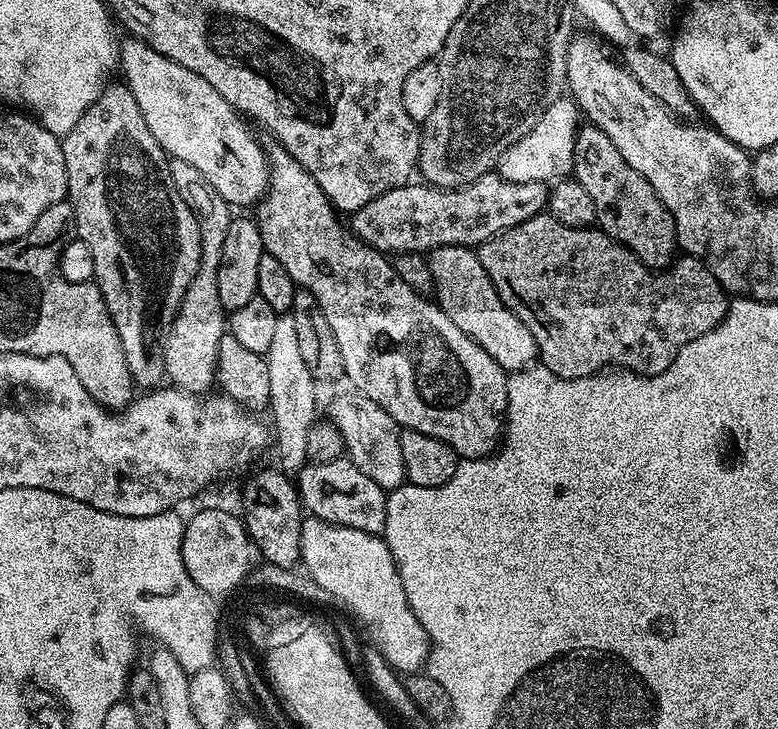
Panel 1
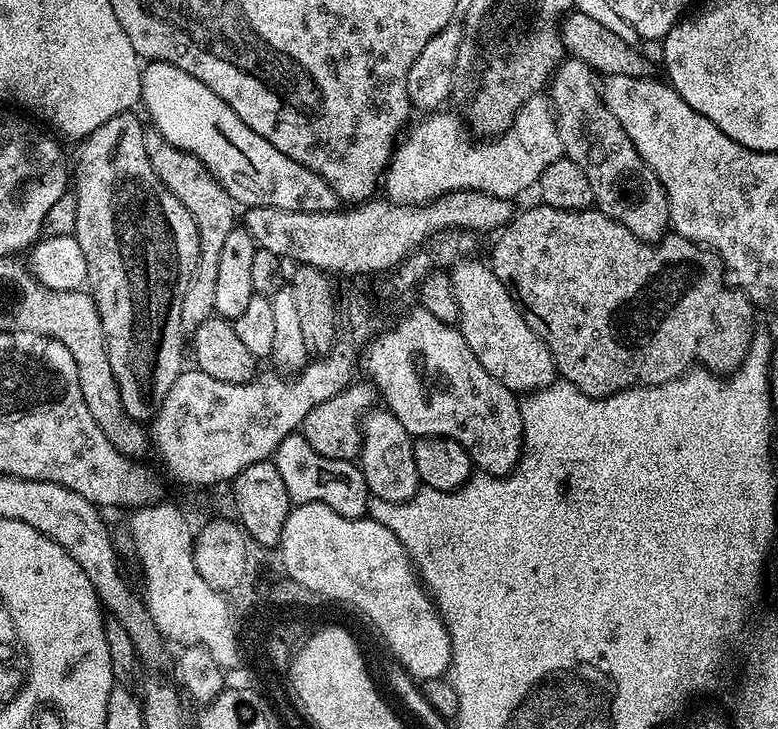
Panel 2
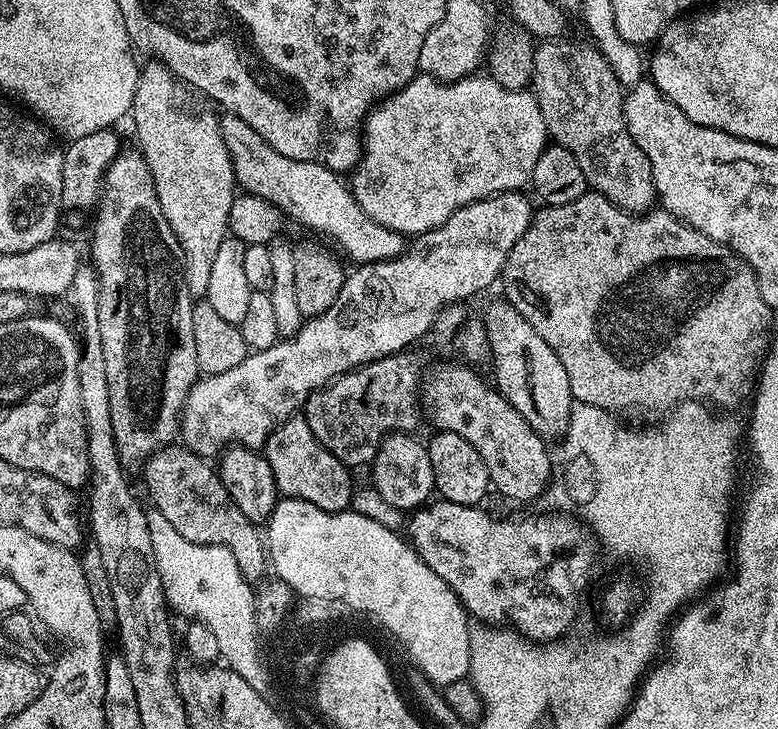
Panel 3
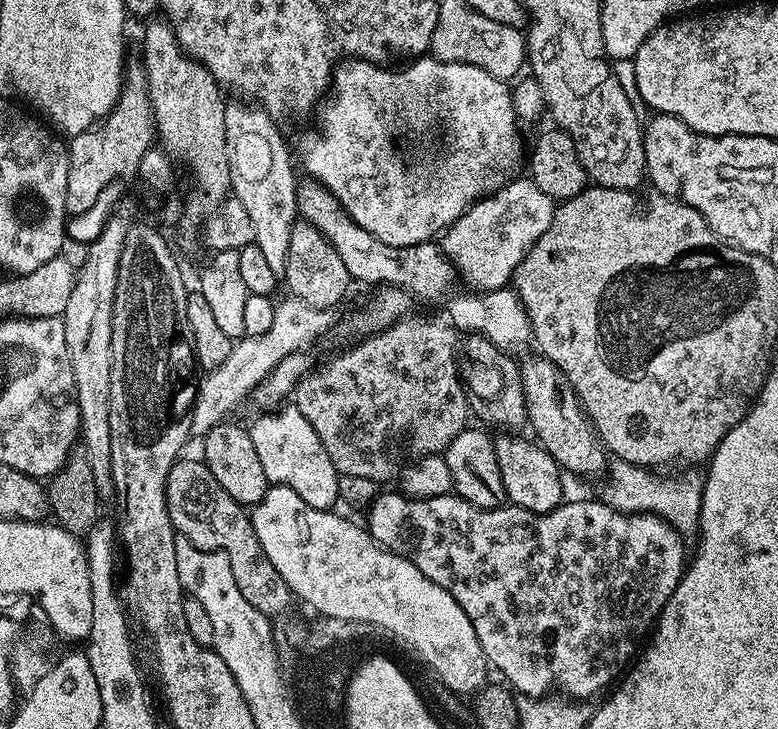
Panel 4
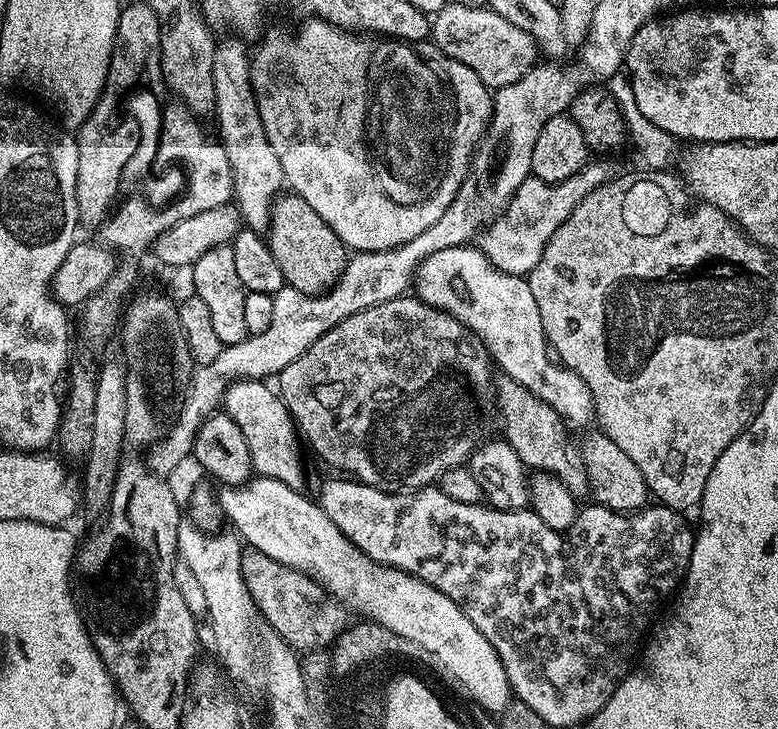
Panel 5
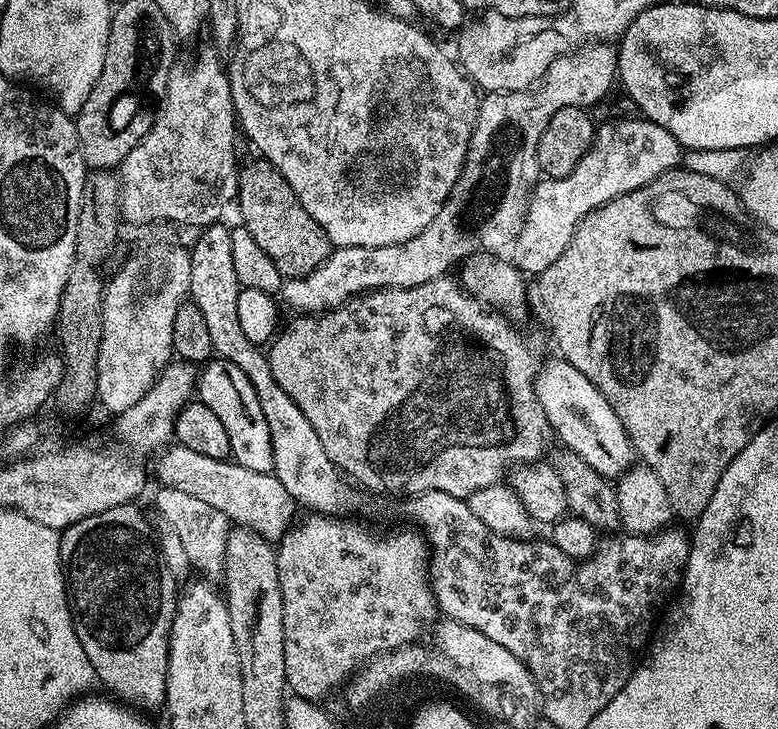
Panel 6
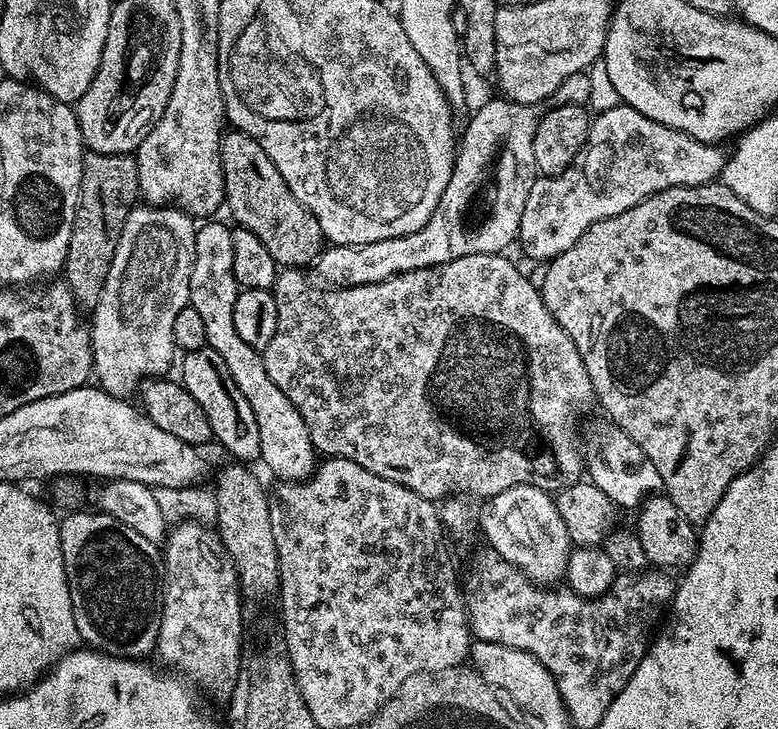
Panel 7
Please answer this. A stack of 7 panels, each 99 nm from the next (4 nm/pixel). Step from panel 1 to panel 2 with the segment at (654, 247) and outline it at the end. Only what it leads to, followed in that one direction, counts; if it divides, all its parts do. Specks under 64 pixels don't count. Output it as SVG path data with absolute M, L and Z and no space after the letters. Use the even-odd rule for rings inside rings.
M561 60L546 92L556 117L563 155L586 174L595 207L614 222L626 226L639 240L663 240L670 228L668 195L654 170L638 154L634 142L630 142L626 130L622 130L622 122L606 110L592 68L580 60Z

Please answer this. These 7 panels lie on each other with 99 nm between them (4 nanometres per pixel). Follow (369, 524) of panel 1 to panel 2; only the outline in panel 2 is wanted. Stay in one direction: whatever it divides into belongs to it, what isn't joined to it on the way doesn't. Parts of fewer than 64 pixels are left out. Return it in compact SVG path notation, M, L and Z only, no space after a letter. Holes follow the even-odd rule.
M294 431L286 438L282 438L274 457L274 463L278 474L282 474L282 482L286 485L286 494L292 499L293 505L321 504L330 506L330 510L342 514L342 518L354 518L355 520L361 519L367 513L370 493L364 472L351 460L320 456L318 450L314 450L314 446L310 446L310 442L306 442L306 438L299 431Z

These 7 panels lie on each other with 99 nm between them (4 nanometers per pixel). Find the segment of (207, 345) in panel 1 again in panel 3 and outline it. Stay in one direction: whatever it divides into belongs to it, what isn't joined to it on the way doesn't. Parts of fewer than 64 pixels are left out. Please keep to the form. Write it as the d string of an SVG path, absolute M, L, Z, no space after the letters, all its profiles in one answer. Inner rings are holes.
M149 59L147 63L148 65L140 68L130 121L132 120L133 126L136 127L136 140L140 143L137 144L138 150L144 156L146 166L152 175L162 214L166 214L166 222L170 222L180 243L188 294L193 298L204 298L208 295L214 254L218 254L218 246L222 246L225 236L229 235L230 206L238 188L234 166L226 142L220 133L220 120L208 112L195 112L194 109L188 108L190 92L179 78L159 60Z

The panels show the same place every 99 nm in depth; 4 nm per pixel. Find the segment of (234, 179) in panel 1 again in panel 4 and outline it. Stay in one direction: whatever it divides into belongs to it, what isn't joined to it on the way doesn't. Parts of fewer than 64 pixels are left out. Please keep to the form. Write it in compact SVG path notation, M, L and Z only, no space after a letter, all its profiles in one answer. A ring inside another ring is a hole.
M308 178L296 189L296 210L299 219L305 224L312 224L338 250L346 270L350 270L353 281L375 286L400 288L409 296L420 300L444 300L452 283L458 277L451 262L435 243L415 244L414 246L390 246L374 238L368 230L362 230L348 211L340 205L338 198L330 194L323 184ZM420 299L420 300L419 300Z

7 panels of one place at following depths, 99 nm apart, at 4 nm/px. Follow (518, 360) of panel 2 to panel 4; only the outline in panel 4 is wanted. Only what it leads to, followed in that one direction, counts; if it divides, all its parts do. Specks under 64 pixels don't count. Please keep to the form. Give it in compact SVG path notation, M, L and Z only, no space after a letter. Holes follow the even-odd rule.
M536 358L533 364L523 365L521 384L528 405L528 424L536 431L535 439L540 447L545 448L556 459L565 473L598 475L604 468L606 449L588 417L584 415L580 399L574 394L568 379L549 360Z

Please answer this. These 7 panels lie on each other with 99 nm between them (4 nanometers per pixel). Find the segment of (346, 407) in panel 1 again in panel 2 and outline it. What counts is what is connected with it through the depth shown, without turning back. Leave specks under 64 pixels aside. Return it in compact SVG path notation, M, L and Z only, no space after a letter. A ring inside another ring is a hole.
M376 406L365 412L360 421L360 454L358 466L364 472L368 491L375 499L391 504L406 502L413 494L420 491L422 485L418 478L418 466L414 466L414 437L394 418L394 414L383 407Z

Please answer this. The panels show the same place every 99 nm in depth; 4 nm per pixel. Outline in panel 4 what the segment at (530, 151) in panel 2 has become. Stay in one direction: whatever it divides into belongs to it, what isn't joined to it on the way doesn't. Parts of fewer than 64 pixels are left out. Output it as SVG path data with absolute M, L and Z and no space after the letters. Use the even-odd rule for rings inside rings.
M428 54L405 64L408 64L405 68L384 68L388 66L377 66L373 61L355 58L345 59L337 64L330 81L330 95L322 104L324 113L320 116L320 132L306 133L304 141L300 144L300 156L298 152L299 163L300 160L304 163L304 168L308 171L307 175L323 184L326 190L330 190L330 194L334 194L334 198L338 198L340 205L348 211L362 230L368 230L374 238L399 248L426 244L433 238L439 237L444 229L449 228L469 206L476 203L485 194L491 194L496 189L503 188L515 173L512 171L519 164L521 167L526 156L526 144L524 148L523 142L520 141L519 126L521 127L521 125L518 123L514 110L512 93L505 81L494 78L494 74L486 74L486 70L482 70L478 66L444 62Z

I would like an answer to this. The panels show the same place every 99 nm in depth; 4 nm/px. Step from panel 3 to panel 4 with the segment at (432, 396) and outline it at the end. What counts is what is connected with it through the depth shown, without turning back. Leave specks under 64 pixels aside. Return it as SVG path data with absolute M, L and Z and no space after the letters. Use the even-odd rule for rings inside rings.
M516 434L500 435L502 436L495 437L494 443L498 468L502 474L502 484L508 494L507 503L536 512L539 516L545 516L548 512L554 511L565 499L563 480L565 477L556 459L531 439L530 441L519 440L520 436Z

